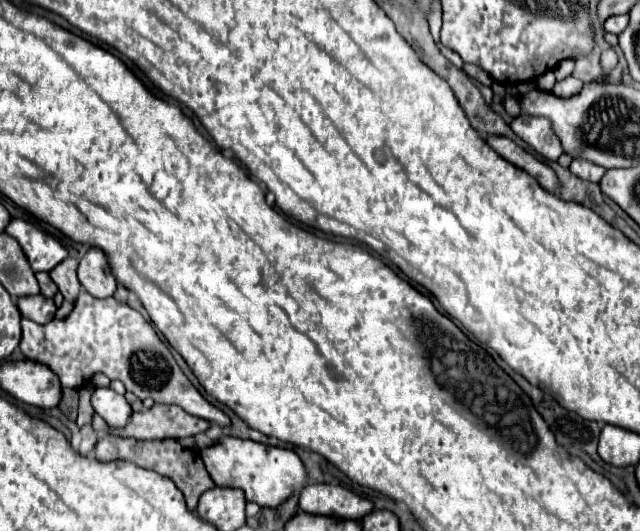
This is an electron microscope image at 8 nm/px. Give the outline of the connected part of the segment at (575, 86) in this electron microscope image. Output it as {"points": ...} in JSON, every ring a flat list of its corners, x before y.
{"points":[[568,76,566,80,556,82,556,86,554,86,552,92,554,92,558,98,570,98,570,96,574,96,576,92,580,92,582,86,584,86,582,80,578,80,578,78,574,78,574,76]]}

